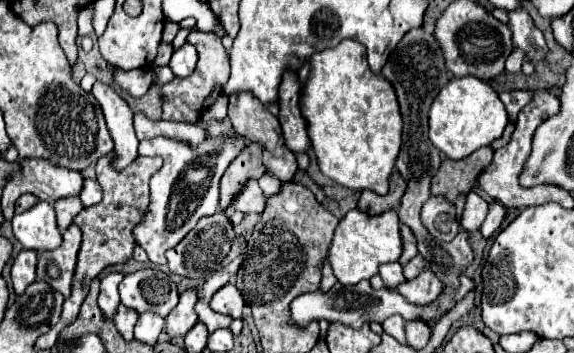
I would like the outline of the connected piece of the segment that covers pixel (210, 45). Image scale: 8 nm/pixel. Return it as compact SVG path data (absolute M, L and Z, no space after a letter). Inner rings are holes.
M192 29L190 35L186 37L186 43L196 47L198 63L196 63L196 69L190 77L184 77L184 79L174 77L170 83L162 85L162 119L196 123L202 101L214 91L214 87L222 87L228 81L230 63L228 63L228 53L222 47L222 41L212 33L202 33L198 29Z

